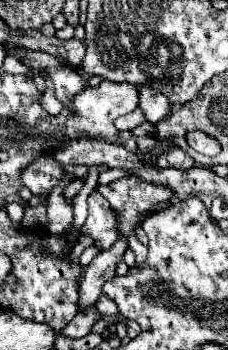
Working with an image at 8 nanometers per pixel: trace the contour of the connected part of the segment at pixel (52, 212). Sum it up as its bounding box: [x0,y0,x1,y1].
[46,182,72,236]

